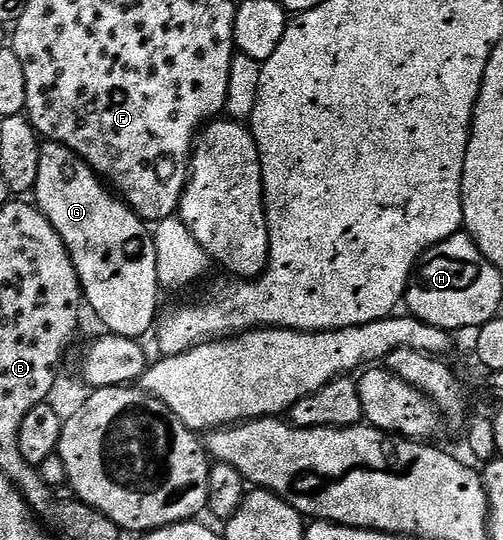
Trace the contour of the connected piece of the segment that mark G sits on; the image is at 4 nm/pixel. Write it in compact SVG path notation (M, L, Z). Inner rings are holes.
M44 140L40 144L39 151L41 153L41 163L37 167L37 183L33 190L34 204L47 216L53 223L53 227L57 231L57 235L61 235L61 239L65 243L65 247L71 256L73 267L79 276L79 286L83 289L83 300L86 308L91 308L95 312L95 317L104 326L102 327L108 333L115 333L118 337L134 337L143 339L147 332L154 330L157 325L157 318L160 316L159 309L159 293L161 294L161 286L157 279L157 247L152 230L149 228L148 222L142 221L134 211L127 206L126 201L120 199L104 182L98 177L93 170L79 158L69 147L65 147L56 141Z

